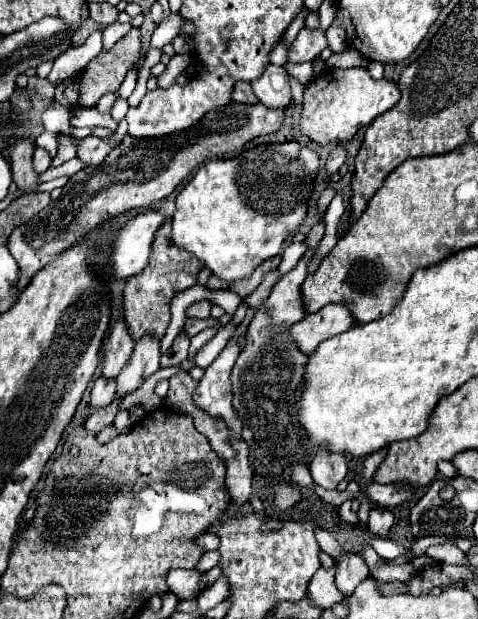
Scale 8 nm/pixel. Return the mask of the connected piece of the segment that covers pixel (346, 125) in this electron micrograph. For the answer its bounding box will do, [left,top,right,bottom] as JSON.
[299,67,399,147]

